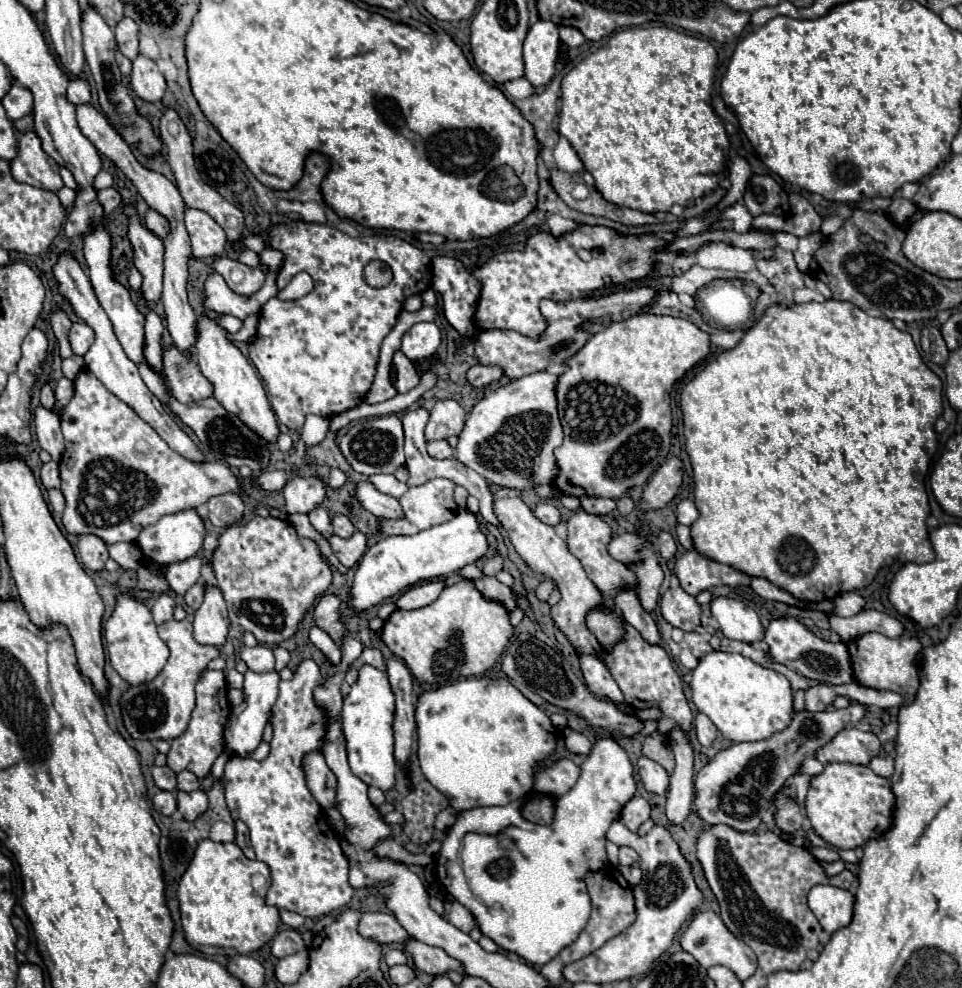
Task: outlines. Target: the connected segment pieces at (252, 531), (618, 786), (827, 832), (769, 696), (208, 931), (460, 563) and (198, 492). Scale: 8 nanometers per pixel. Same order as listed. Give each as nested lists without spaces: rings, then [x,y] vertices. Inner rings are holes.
[[[255,516],[247,524],[229,526],[227,532],[221,534],[213,554],[213,570],[227,602],[229,620],[265,644],[289,640],[307,610],[315,606],[333,580],[331,566],[319,546],[299,536],[291,522],[273,516]]]
[[[601,738],[595,742],[587,760],[583,760],[581,778],[577,780],[577,784],[567,794],[555,796],[555,814],[549,826],[537,826],[521,816],[521,808],[527,796],[507,806],[479,807],[463,811],[458,814],[455,824],[442,841],[441,852],[434,861],[434,876],[447,888],[451,896],[455,896],[467,910],[471,910],[479,930],[487,938],[491,938],[497,946],[519,954],[523,960],[535,966],[543,966],[553,960],[563,948],[573,944],[585,928],[591,914],[591,898],[583,878],[587,872],[595,872],[611,864],[605,852],[605,832],[611,822],[619,818],[623,806],[633,798],[635,788],[637,786],[633,778],[633,766],[625,750],[615,740]]]
[[[827,764],[821,774],[811,778],[807,798],[805,798],[805,814],[815,830],[827,844],[835,848],[859,848],[869,838],[875,838],[891,824],[891,808],[895,796],[891,792],[889,780],[877,776],[869,766],[859,764]]]
[[[707,652],[691,678],[691,700],[699,712],[709,716],[723,738],[731,742],[765,740],[773,732],[785,730],[793,714],[793,690],[789,680],[753,660],[731,652]]]
[[[201,840],[195,848],[193,860],[189,862],[185,874],[179,880],[177,896],[181,904],[181,922],[187,942],[199,952],[213,956],[235,956],[235,954],[251,954],[267,944],[275,932],[279,930],[279,910],[265,902],[265,894],[271,886],[271,870],[261,860],[249,860],[237,844],[223,844],[213,840]]]
[[[459,508],[457,516],[451,522],[431,526],[411,536],[387,536],[371,546],[353,576],[353,586],[349,590],[349,608],[353,612],[365,612],[385,598],[403,592],[407,586],[417,584],[419,580],[439,578],[457,572],[459,568],[477,562],[487,552],[487,540],[481,534],[475,514],[467,508]]]
[[[81,370],[75,378],[75,394],[59,416],[65,436],[65,454],[59,462],[61,492],[65,496],[61,522],[69,534],[95,534],[107,546],[115,542],[135,542],[141,528],[155,524],[165,514],[197,508],[217,494],[237,494],[237,476],[227,466],[219,462],[193,464],[173,452],[145,420],[111,394],[89,370]]]

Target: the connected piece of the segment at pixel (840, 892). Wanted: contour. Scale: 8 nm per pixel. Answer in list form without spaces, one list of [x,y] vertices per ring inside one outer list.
[[[813,886],[809,892],[809,908],[817,916],[827,934],[837,932],[851,924],[853,918],[853,894],[837,886]]]

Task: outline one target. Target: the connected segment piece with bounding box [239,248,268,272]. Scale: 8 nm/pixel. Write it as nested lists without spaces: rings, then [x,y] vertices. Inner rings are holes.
[[[247,248],[243,249],[241,254],[239,254],[239,262],[243,262],[243,264],[247,264],[247,266],[251,266],[253,268],[260,268],[264,272],[267,272],[268,270],[265,264],[261,264],[261,262],[259,262],[259,254]]]

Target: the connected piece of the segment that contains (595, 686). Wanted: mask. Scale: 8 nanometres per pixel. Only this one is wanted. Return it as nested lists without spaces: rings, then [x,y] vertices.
[[[581,656],[581,670],[583,670],[583,676],[585,676],[585,682],[589,686],[589,690],[595,694],[595,696],[609,696],[617,708],[625,714],[631,714],[633,710],[627,708],[623,704],[623,696],[621,696],[621,690],[617,688],[615,680],[611,678],[609,670],[605,668],[605,664],[595,658],[595,656]]]

